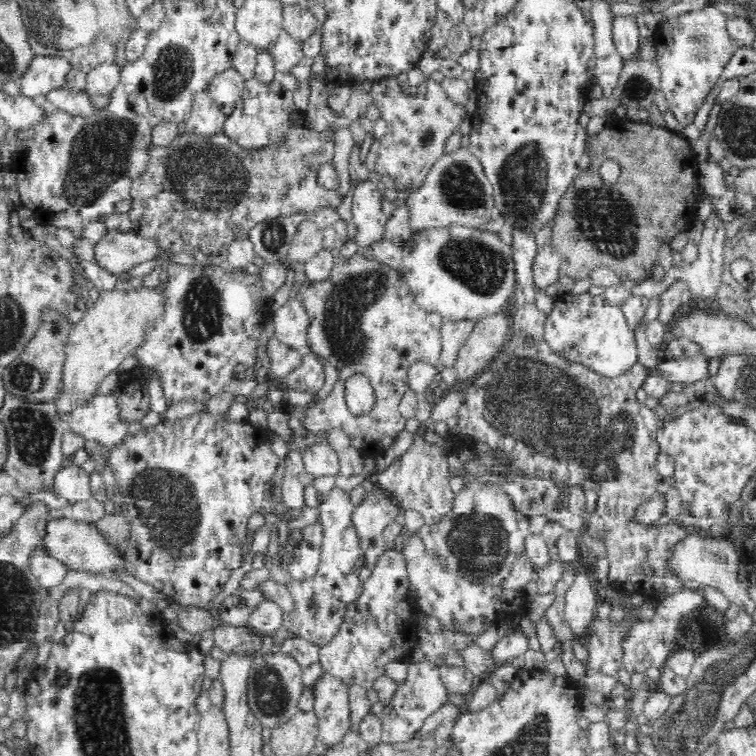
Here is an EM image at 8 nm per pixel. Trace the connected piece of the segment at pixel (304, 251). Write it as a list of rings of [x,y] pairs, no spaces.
[[[306,217],[299,222],[292,244],[285,249],[289,260],[305,261],[311,259],[322,250],[323,229],[315,223],[312,217]]]

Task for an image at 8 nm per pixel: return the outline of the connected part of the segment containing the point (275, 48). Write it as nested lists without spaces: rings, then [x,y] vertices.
[[[284,30],[280,33],[278,40],[266,49],[273,57],[275,71],[285,74],[299,64],[303,58],[302,43]]]

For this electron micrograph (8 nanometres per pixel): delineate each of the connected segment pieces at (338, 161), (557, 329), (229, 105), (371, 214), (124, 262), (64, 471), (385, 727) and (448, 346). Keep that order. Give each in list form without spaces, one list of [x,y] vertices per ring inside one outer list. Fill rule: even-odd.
[[[340,128],[333,132],[334,148],[333,157],[331,161],[334,163],[335,169],[339,176],[339,188],[341,194],[346,195],[346,192],[351,187],[352,179],[348,172],[348,164],[350,162],[350,154],[352,154],[352,148],[354,148],[353,133],[350,128]]]
[[[604,295],[566,296],[555,299],[554,309],[545,318],[543,340],[552,352],[571,363],[615,378],[638,362],[638,344],[621,306],[610,305]]]
[[[232,67],[219,72],[211,80],[207,91],[225,115],[229,115],[241,99],[245,79],[244,75]]]
[[[359,181],[352,196],[351,222],[357,228],[354,238],[358,246],[357,253],[370,259],[373,258],[372,252],[374,252],[372,246],[385,240],[384,232],[388,222],[388,216],[382,212],[383,199],[377,187],[377,182]]]
[[[107,230],[93,246],[96,262],[116,275],[132,270],[137,264],[152,260],[160,252],[155,240],[142,238],[134,231]]]
[[[76,465],[62,467],[55,475],[52,491],[74,504],[92,495],[89,480],[88,474]]]
[[[428,661],[409,663],[407,678],[398,683],[398,691],[394,698],[378,715],[382,723],[382,742],[396,744],[396,742],[410,742],[416,732],[422,728],[425,719],[434,714],[444,703],[448,702],[448,685],[440,679],[440,670]]]
[[[444,320],[440,332],[442,343],[440,360],[444,366],[455,366],[461,346],[470,336],[473,326],[471,320]]]

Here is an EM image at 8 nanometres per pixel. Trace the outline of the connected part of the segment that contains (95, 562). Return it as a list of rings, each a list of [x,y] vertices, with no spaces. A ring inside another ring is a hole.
[[[48,518],[45,522],[42,548],[48,556],[57,558],[72,570],[87,571],[102,574],[112,574],[124,564],[126,554],[120,553],[108,545],[94,524],[77,521],[72,518]]]

